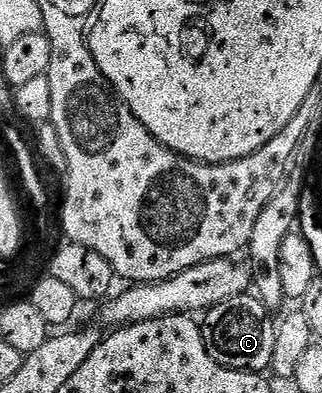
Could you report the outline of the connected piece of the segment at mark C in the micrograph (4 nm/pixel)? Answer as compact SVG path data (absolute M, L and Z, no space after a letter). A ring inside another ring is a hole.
M251 292L218 302L201 318L205 352L209 352L217 364L234 370L266 371L273 358L277 327L275 322L271 323L270 316L267 307Z

